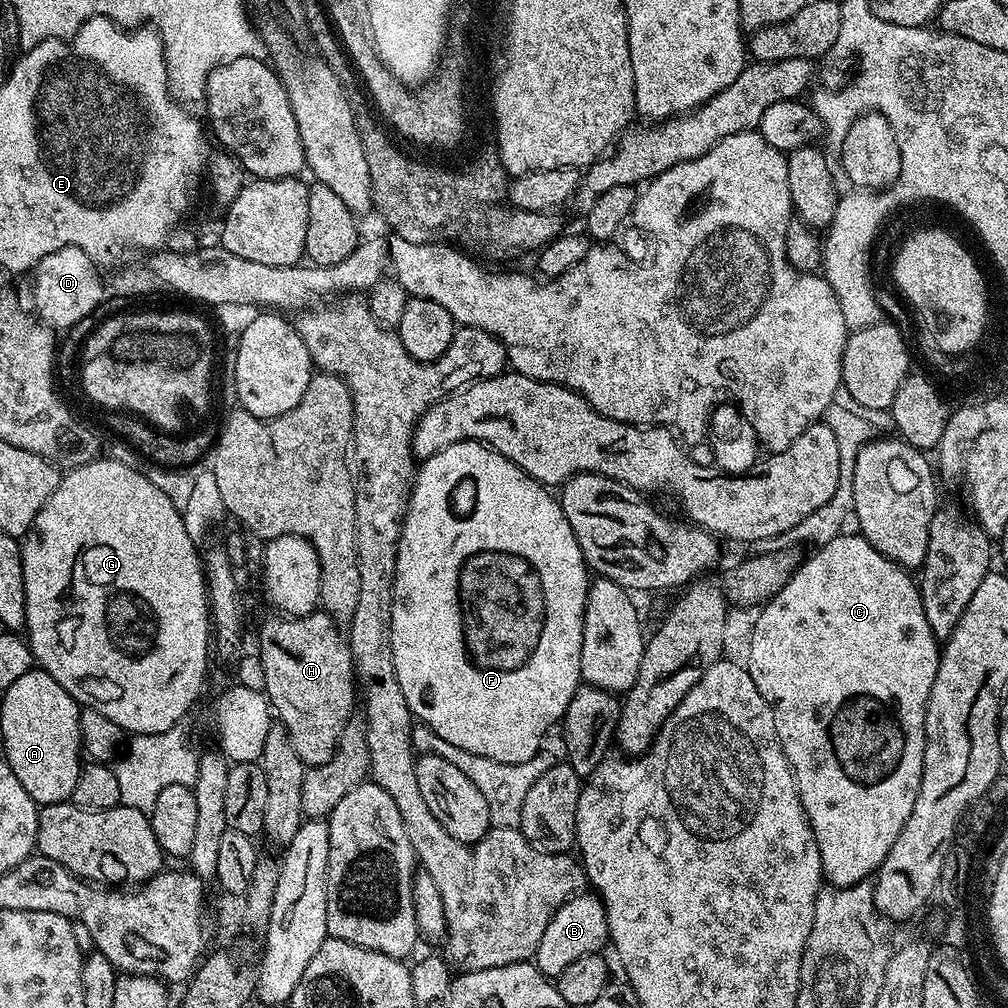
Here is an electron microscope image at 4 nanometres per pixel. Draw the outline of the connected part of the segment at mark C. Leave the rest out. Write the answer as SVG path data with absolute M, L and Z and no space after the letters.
M859 534L846 535L836 535L832 540L819 545L815 549L816 553L793 572L788 585L759 609L760 617L752 628L752 641L748 644L748 660L746 659L748 673L750 678L754 678L754 686L758 686L758 694L766 698L770 714L774 714L774 726L780 745L786 754L788 765L796 774L796 789L818 842L823 879L833 888L849 888L851 884L865 883L869 877L879 872L882 862L890 854L890 846L898 842L898 834L902 834L906 818L910 818L914 810L924 765L926 706L930 690L934 686L934 674L938 674L941 653L936 636L930 630L930 622L926 622L926 610L922 606L920 589L913 573L874 550L866 537Z

